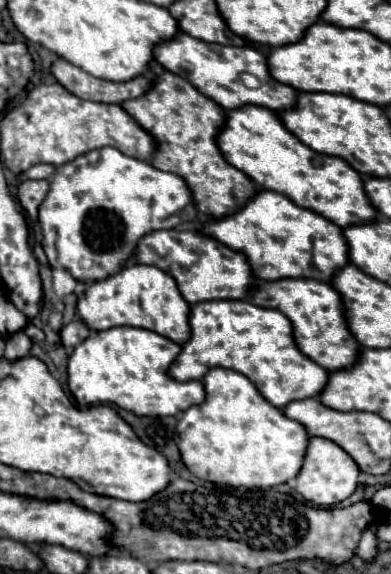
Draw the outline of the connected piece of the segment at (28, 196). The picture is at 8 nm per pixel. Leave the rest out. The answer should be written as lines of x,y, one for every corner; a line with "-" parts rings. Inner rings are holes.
27,179
27,181
23,181
19,185
19,203
21,203
21,207
27,211
27,215
31,219
33,241
35,241
33,251
35,251
39,263
45,265
45,267
49,267
49,263
47,263
47,257
45,257
45,253
41,249
41,225
39,225
37,211
39,211
39,205
43,203
47,193
49,193
49,181
45,181
45,179
43,181
29,181

